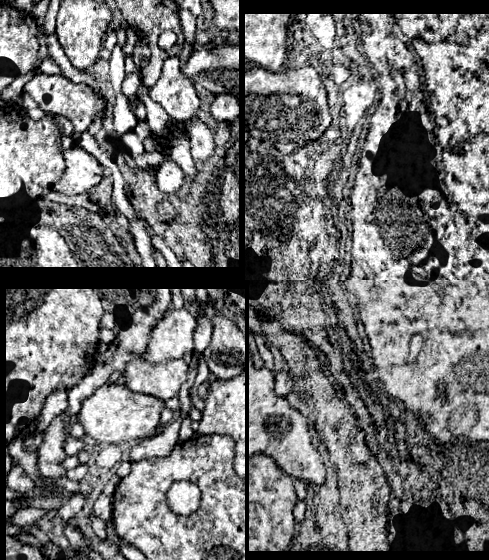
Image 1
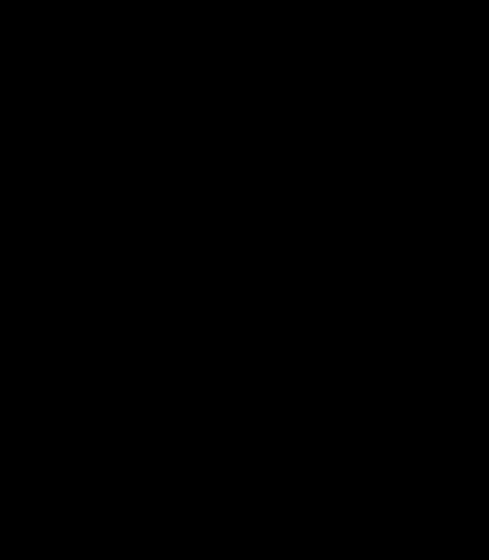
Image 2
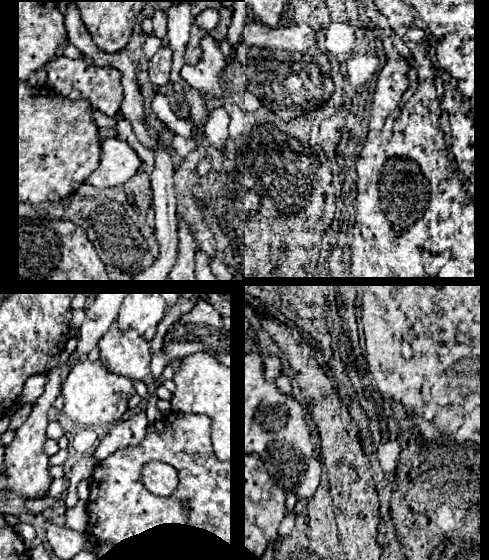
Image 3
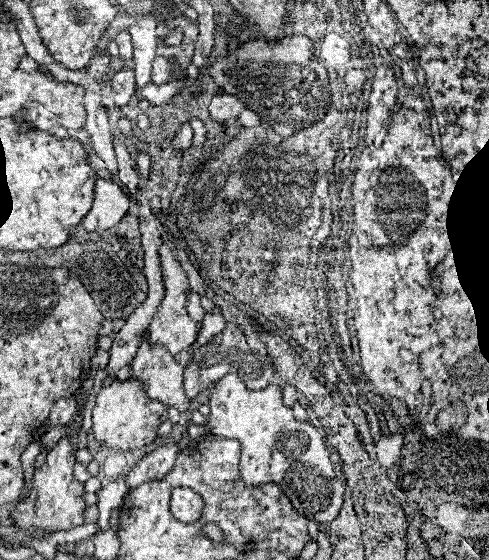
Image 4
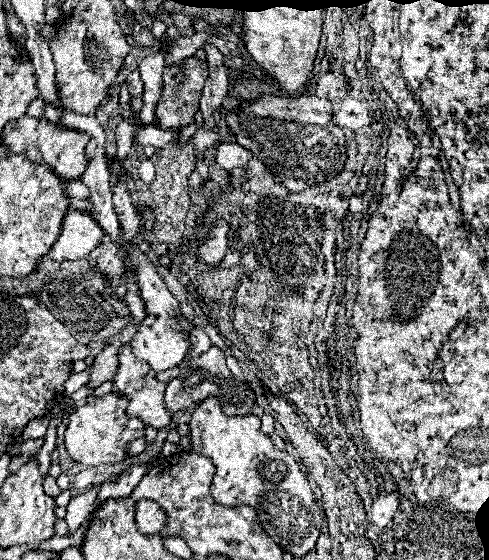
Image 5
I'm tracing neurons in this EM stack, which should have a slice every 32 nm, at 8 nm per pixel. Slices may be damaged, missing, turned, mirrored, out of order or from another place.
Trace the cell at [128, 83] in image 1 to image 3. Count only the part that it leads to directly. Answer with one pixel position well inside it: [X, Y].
[159, 68]

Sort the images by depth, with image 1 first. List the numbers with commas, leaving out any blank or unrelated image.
1, 3, 4, 5

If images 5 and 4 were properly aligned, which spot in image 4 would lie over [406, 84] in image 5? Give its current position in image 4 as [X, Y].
[394, 18]

